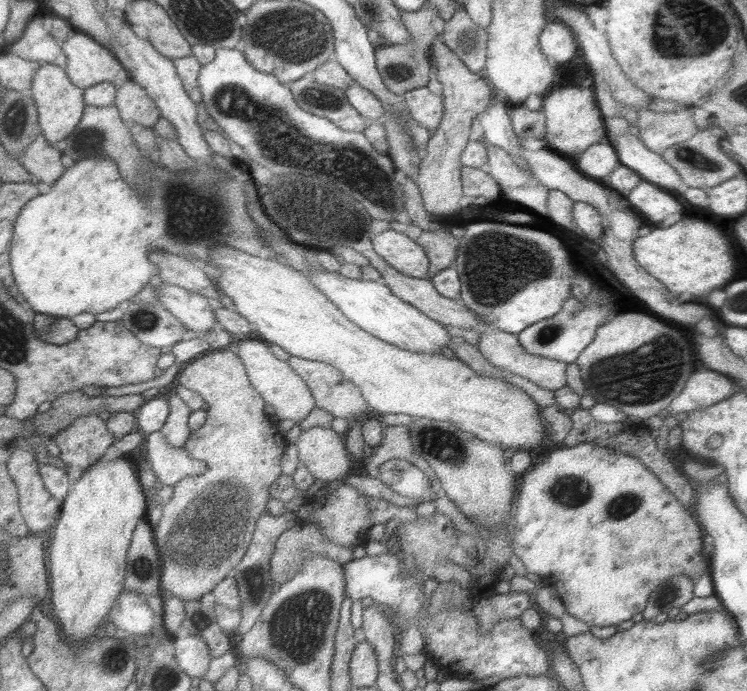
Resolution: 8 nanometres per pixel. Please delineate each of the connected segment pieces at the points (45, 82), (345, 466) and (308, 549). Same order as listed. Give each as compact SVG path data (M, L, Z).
M39 64L37 72L31 78L31 98L37 104L37 120L41 136L45 136L47 142L65 140L81 120L83 110L87 106L83 102L83 88L73 86L67 72L55 64Z
M309 428L299 434L295 442L299 462L313 474L315 480L325 484L343 480L351 468L351 456L345 448L343 436L331 428Z
M301 522L301 524L295 524L293 528L285 530L277 542L275 542L275 552L271 556L271 578L275 580L277 586L285 584L287 580L291 580L293 576L297 576L305 564L305 558L307 556L313 556L313 554L319 554L319 556L325 556L329 560L335 560L339 562L341 566L345 566L347 562L353 560L353 548L345 548L345 546L337 546L333 542L327 542L327 538L323 536L323 530L315 524L309 524L309 522Z

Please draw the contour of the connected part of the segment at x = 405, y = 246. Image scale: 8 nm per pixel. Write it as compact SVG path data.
M385 230L371 236L373 252L393 270L409 278L427 278L429 260L421 246L409 240L405 234L395 230Z

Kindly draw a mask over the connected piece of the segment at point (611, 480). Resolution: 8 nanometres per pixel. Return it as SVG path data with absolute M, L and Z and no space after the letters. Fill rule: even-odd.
M583 442L583 444L577 444L577 446L571 446L571 448L565 448L565 446L557 446L557 450L553 450L547 460L539 466L535 466L533 470L529 470L517 484L519 492L517 492L517 500L513 502L513 532L511 532L511 538L513 538L513 552L515 556L521 560L521 564L525 566L527 574L533 572L533 574L539 574L541 578L545 578L545 582L549 582L549 586L553 586L557 590L557 594L561 596L563 604L565 604L565 610L589 624L589 626L617 626L625 620L629 620L631 616L639 614L645 610L645 604L651 596L651 592L663 584L665 580L673 578L673 576L687 576L691 578L693 582L699 580L699 576L703 572L709 572L709 546L707 546L707 540L703 538L703 530L699 528L699 522L697 518L693 516L691 510L685 510L679 500L667 490L667 486L663 486L659 482L659 478L645 466L641 464L639 458L635 456L629 456L629 454L621 454L621 452L613 452L609 448L601 448L593 442Z

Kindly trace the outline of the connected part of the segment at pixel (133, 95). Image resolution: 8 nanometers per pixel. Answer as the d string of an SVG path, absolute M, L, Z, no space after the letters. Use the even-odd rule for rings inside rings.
M127 80L121 88L117 88L113 106L117 106L121 120L129 128L135 124L145 126L145 128L153 128L157 124L157 120L161 118L155 102L147 96L143 86L139 86L131 80Z

